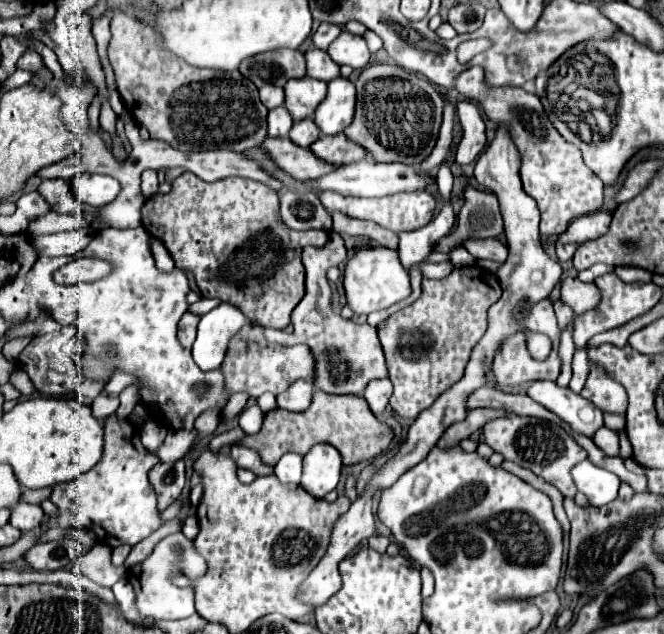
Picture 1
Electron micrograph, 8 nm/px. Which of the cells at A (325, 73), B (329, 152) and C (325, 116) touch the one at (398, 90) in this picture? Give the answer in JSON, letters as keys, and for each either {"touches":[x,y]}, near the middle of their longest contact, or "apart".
{"A":"apart","B":{"touches":[356,143]},"C":{"touches":[354,106]}}

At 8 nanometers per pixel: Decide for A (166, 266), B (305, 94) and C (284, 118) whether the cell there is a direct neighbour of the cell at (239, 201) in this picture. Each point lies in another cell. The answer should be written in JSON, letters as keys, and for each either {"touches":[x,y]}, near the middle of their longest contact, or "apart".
{"A":{"touches":[166,249]},"B":"apart","C":"apart"}

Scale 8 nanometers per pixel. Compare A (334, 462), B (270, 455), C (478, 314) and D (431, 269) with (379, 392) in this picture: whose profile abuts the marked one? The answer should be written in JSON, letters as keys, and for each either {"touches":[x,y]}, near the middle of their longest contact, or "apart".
{"A":"apart","B":{"touches":[369,407]},"C":{"touches":[391,393]},"D":"apart"}

